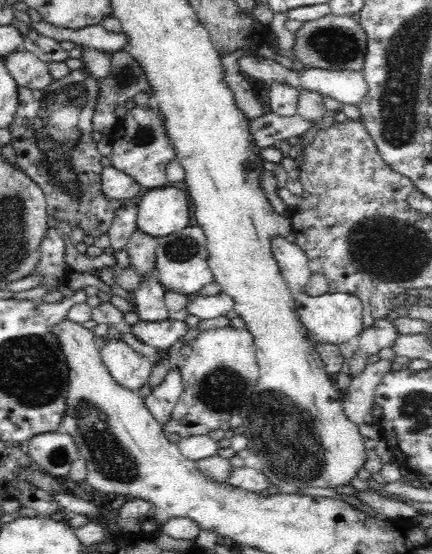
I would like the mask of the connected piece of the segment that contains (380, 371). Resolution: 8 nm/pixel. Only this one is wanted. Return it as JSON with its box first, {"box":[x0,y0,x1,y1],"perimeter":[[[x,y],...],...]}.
{"box":[343,358,392,425],"perimeter":[[[380,358],[351,379],[343,397],[343,410],[350,421],[358,425],[370,421],[370,412],[375,405],[375,389],[380,385],[384,374],[392,369],[392,363],[392,360]]]}

